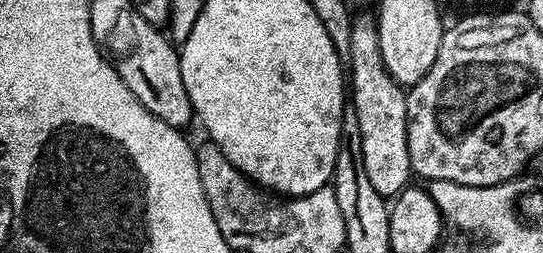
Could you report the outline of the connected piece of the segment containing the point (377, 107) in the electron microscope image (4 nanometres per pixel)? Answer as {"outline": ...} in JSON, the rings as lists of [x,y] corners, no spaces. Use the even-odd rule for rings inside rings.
{"outline":[[[354,17],[351,28],[351,60],[347,63],[347,82],[351,87],[351,109],[359,120],[359,140],[363,148],[363,168],[371,188],[392,200],[410,185],[413,174],[407,152],[406,91],[387,72],[383,52],[379,52],[379,32],[372,17]]]}

